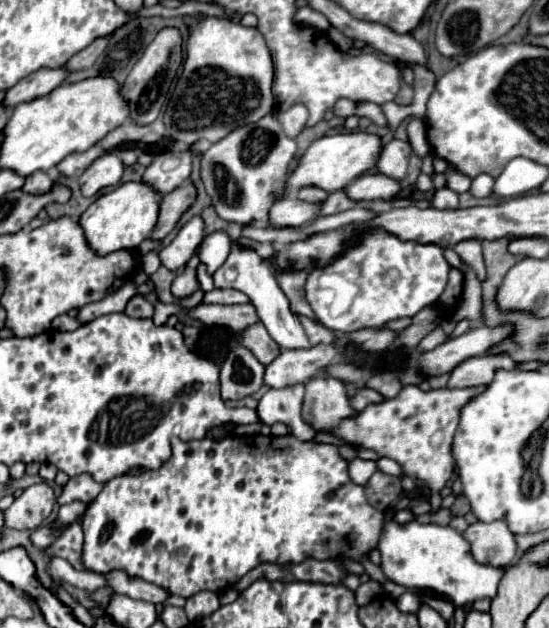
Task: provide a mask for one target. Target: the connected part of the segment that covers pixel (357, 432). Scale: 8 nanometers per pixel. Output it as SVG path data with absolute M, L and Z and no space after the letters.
M403 386L395 398L369 404L365 410L355 412L351 418L343 418L335 428L329 430L335 438L343 440L355 448L375 450L379 456L395 460L403 474L411 476L415 486L421 490L439 492L453 474L451 458L451 438L459 424L459 410L471 394L479 394L483 386L477 388L439 388L423 392L419 386Z

